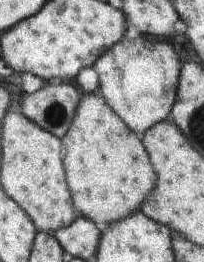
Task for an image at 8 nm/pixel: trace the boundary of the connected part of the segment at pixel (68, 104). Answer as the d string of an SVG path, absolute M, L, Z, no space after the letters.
M59 81L54 85L46 84L42 90L34 93L25 93L23 96L23 112L24 116L35 121L40 128L48 132L55 133L60 139L66 135L71 128L71 123L74 122L75 113L78 111L78 106L82 94L66 81Z

